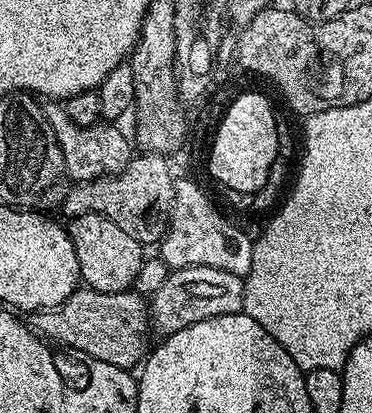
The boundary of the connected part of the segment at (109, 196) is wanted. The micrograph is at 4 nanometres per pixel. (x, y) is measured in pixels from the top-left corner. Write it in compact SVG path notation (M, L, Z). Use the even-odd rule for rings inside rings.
M141 152L132 160L106 177L73 184L68 190L62 213L68 219L87 213L97 213L118 223L145 247L155 246L168 230L168 213L172 210L173 174L168 174L167 156ZM141 156L141 157L140 157Z

